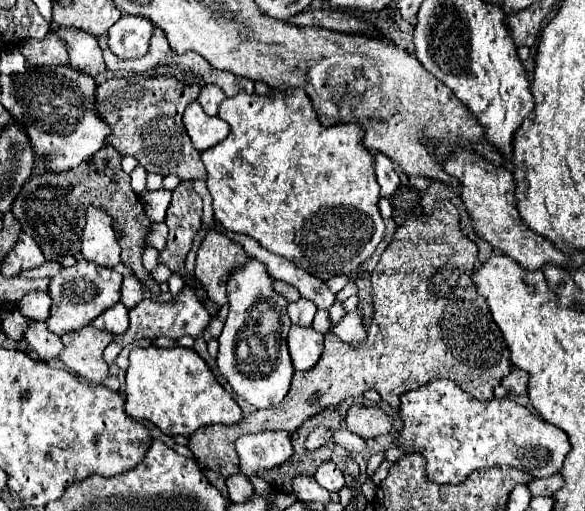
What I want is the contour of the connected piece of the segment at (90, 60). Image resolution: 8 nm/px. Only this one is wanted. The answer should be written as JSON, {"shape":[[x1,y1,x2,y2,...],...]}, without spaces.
{"shape":[[52,25,52,31,66,39,72,67,88,75,98,75,106,71,104,55,94,35,84,35,84,31,60,31,56,25]]}

